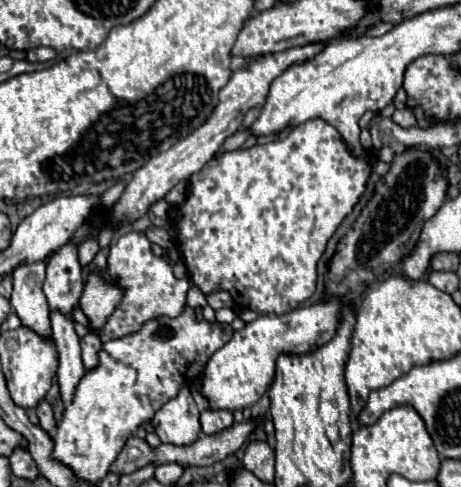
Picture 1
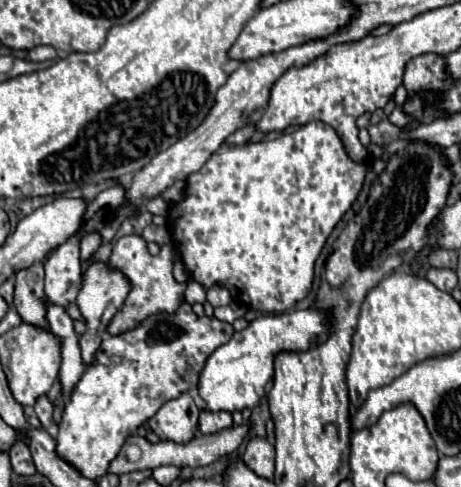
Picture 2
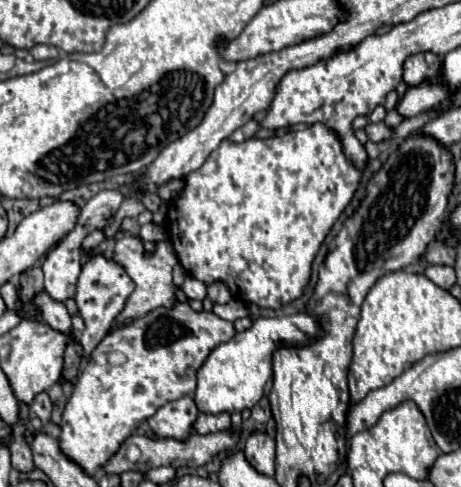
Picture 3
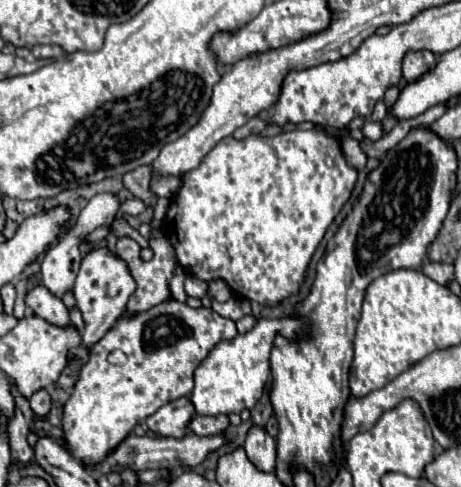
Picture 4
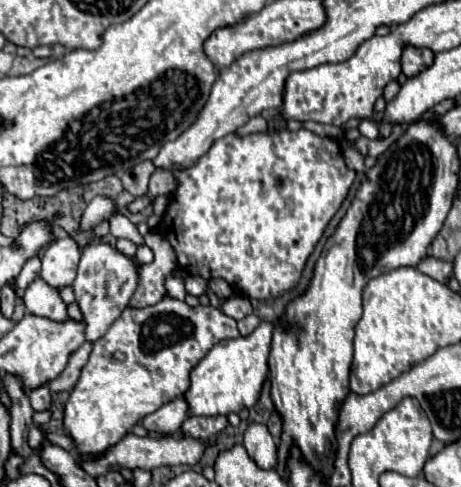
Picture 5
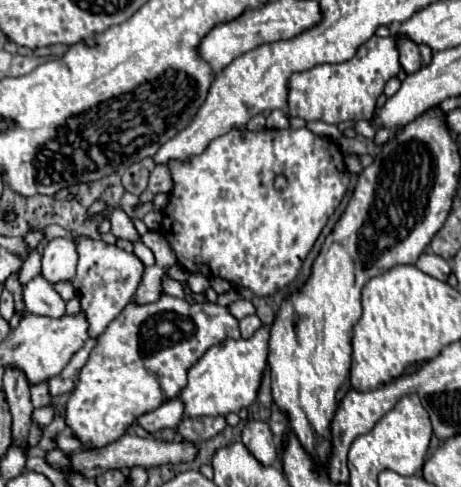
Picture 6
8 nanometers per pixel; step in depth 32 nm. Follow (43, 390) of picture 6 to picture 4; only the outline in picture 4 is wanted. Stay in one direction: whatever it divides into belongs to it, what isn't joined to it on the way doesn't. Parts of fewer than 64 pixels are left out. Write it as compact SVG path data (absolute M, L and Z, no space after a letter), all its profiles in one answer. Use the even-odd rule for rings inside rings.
M40 390L40 392L36 392L32 398L30 398L30 408L32 408L32 412L36 414L36 416L40 416L40 418L44 418L46 420L46 416L50 414L50 394L46 392L46 390Z

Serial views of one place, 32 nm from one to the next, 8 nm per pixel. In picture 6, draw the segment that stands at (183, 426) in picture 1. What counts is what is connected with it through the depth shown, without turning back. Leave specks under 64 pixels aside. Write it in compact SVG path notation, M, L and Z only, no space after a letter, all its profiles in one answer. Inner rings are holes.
M178 398L164 402L160 408L156 408L154 412L148 412L144 416L138 418L138 424L148 430L150 434L158 432L158 430L166 430L166 428L174 428L180 424L180 420L184 418L184 404L180 404Z

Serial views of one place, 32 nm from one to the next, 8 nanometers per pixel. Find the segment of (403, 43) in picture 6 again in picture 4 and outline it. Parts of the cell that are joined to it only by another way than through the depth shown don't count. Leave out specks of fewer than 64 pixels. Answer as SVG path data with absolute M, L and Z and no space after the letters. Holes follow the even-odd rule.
M422 50L422 52L408 52L402 64L402 76L408 80L416 80L416 76L424 76L424 72L428 72L428 68L432 68L432 64L436 64L436 54Z

